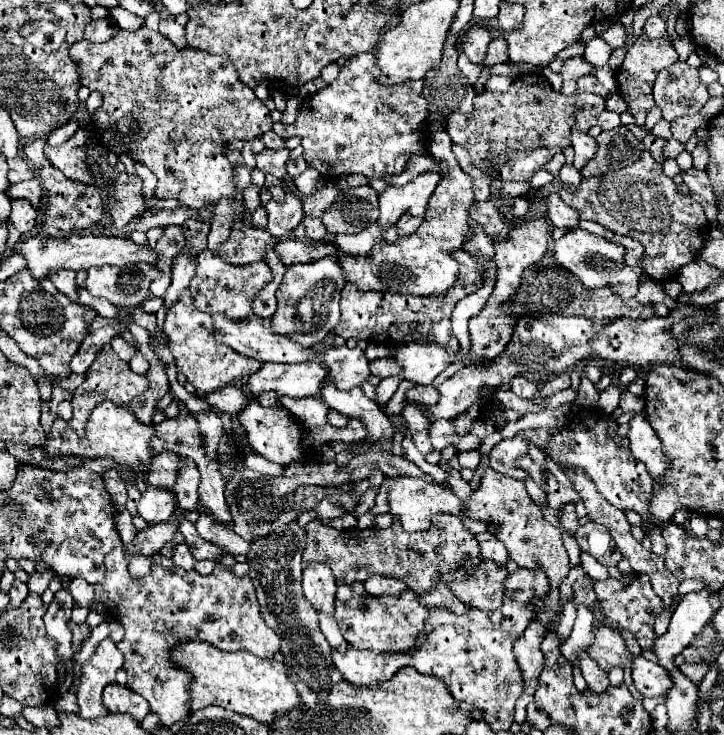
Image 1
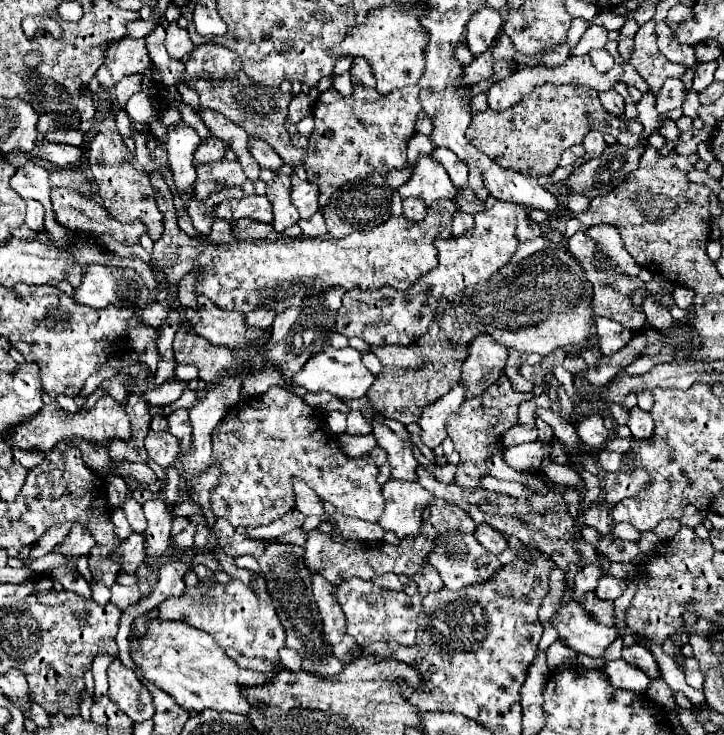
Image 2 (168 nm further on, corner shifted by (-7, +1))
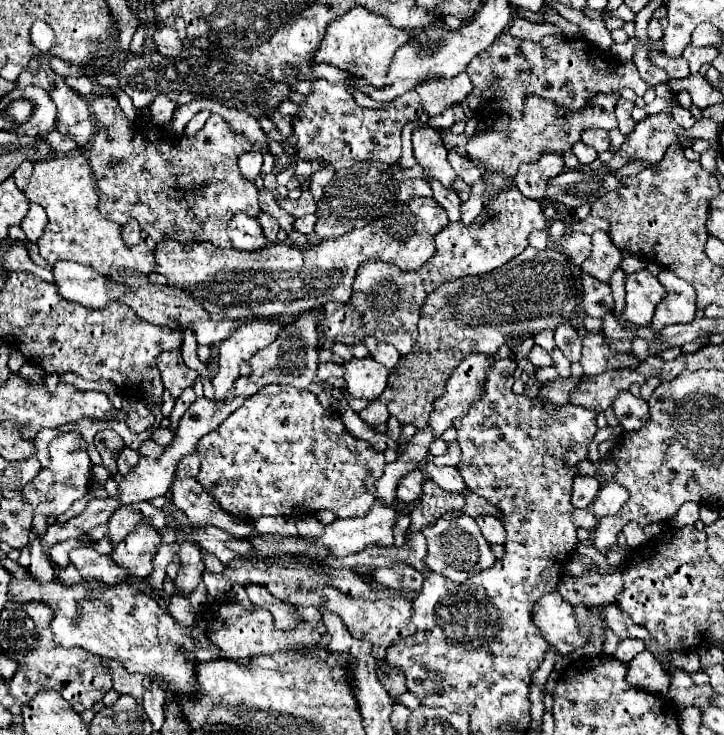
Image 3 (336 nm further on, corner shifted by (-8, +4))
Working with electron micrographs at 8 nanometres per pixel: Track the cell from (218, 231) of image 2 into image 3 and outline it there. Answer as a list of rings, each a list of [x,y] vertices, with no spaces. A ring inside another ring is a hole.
[[[240,213],[228,221],[228,237],[232,245],[242,251],[258,251],[268,245],[260,223],[246,213]]]

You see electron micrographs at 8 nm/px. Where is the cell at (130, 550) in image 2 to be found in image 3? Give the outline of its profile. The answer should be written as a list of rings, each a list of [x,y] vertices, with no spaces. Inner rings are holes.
[[[72,549],[70,561],[84,579],[100,579],[108,585],[116,585],[116,581],[128,579],[128,573],[124,573],[124,569],[112,565],[112,559],[108,555],[98,555],[94,549]]]

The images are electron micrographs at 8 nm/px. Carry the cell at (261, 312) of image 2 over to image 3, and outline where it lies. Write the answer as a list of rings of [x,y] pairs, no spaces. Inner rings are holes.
[[[196,321],[192,323],[192,331],[196,335],[196,341],[200,345],[218,345],[222,339],[226,339],[232,329],[236,327],[236,321],[220,321],[220,323],[214,323],[214,321]]]

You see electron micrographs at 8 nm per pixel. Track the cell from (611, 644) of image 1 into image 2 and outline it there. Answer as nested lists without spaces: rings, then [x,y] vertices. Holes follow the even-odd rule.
[[[575,600],[557,612],[553,618],[553,626],[559,632],[561,640],[567,640],[571,648],[581,654],[603,658],[605,650],[615,642],[617,630],[613,626],[599,624],[581,604]]]

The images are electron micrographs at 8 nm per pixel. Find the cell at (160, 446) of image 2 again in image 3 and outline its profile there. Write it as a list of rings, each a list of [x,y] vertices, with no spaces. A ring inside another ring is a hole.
[[[144,441],[142,445],[140,445],[140,449],[138,449],[138,453],[140,455],[144,455],[144,457],[160,457],[160,453],[162,453],[164,449],[160,447],[160,445],[156,445],[154,441]]]

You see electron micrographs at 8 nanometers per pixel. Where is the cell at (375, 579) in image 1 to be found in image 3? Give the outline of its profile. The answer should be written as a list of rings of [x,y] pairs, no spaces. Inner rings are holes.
[[[396,563],[392,567],[378,567],[374,569],[374,579],[382,585],[388,585],[392,589],[422,589],[422,573],[416,571],[408,563]]]

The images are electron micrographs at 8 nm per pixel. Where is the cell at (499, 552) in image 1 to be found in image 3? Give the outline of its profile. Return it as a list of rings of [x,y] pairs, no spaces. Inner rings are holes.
[[[486,515],[486,517],[478,517],[476,519],[484,539],[492,545],[492,543],[504,543],[504,525],[498,517],[492,517],[492,515]]]

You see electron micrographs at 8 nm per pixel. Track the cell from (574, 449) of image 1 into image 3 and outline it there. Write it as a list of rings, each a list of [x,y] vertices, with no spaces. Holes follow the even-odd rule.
[[[614,481],[604,483],[604,487],[598,491],[594,503],[592,503],[592,511],[598,517],[604,515],[616,515],[620,511],[620,507],[628,501],[628,491],[622,485],[616,485]]]

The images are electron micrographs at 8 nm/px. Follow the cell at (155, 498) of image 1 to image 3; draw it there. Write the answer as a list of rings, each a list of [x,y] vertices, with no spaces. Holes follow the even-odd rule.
[[[144,519],[134,533],[116,545],[116,549],[110,553],[110,559],[124,567],[130,577],[146,579],[152,573],[152,559],[158,551],[158,545],[160,533],[150,525],[148,519]]]

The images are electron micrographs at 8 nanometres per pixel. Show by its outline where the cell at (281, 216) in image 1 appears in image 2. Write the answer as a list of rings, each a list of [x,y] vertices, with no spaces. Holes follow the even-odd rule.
[[[295,174],[291,182],[293,182],[293,190],[291,190],[293,206],[299,210],[301,218],[311,218],[319,210],[319,204],[317,204],[319,190],[309,182],[301,182],[299,178],[295,178]]]

